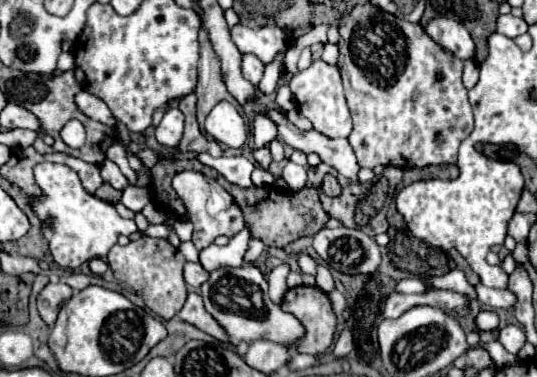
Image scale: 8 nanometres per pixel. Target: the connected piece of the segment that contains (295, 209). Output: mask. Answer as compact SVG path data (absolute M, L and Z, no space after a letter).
M209 168L209 176L215 178L239 204L239 208L243 210L245 214L245 220L247 224L253 228L253 238L261 238L265 242L265 246L287 246L289 242L301 238L301 236L309 236L317 230L307 230L311 224L315 224L317 220L317 214L315 214L315 208L319 212L321 208L321 202L315 194L307 192L307 190L301 190L301 192L293 192L293 194L285 194L285 192L279 192L275 188L251 188L251 190L243 190L243 188L237 188L235 184L229 184L217 170Z

